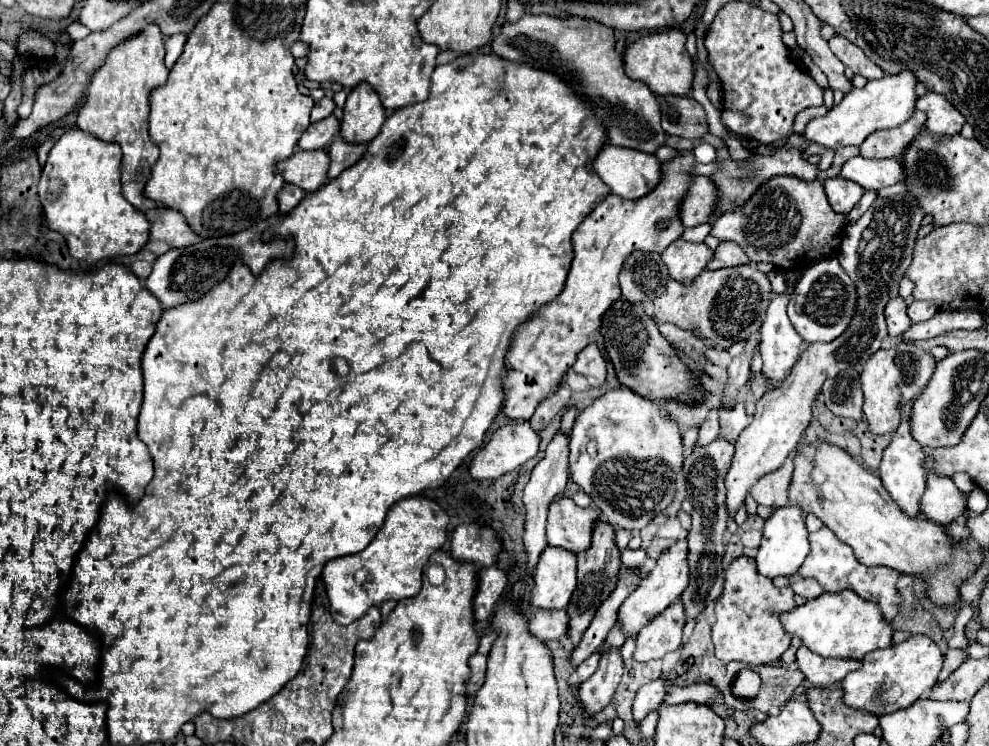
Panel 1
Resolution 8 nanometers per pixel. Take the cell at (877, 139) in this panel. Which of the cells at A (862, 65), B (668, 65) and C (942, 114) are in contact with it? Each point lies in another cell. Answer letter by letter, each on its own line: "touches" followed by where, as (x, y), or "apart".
A: apart
B: apart
C: touches (925, 113)

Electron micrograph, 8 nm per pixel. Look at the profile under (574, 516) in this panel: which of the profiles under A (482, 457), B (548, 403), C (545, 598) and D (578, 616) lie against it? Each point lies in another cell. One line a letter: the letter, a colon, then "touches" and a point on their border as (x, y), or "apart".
A: apart
B: apart
C: touches (562, 547)
D: touches (591, 536)

